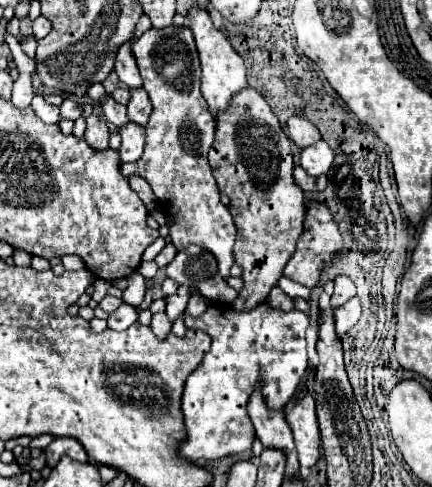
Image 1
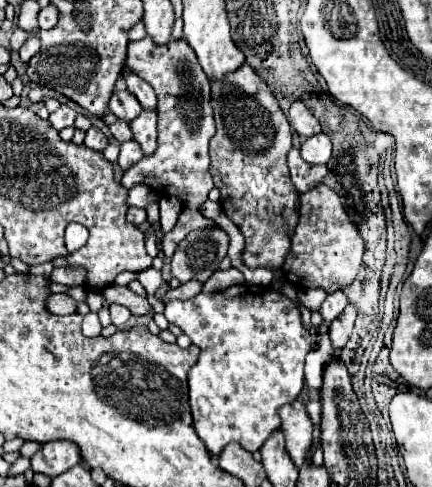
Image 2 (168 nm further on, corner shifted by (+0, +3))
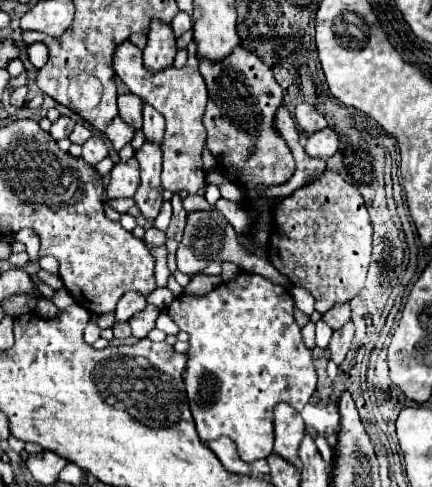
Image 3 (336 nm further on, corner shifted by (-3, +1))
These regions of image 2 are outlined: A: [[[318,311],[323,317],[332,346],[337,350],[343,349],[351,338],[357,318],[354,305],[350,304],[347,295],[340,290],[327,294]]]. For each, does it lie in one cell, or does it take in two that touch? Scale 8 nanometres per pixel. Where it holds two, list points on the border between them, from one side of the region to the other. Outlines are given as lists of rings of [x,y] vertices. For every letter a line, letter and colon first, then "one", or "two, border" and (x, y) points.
A: two, border (349, 304), (337, 316), (325, 325)

